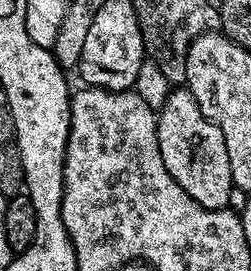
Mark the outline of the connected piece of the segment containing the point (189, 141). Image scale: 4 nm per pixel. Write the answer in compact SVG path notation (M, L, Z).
M186 87L170 90L162 109L157 113L159 146L165 167L189 195L197 199L206 209L226 209L230 203L231 168L229 151L225 151L225 139L221 131L201 113L201 107L194 101Z

